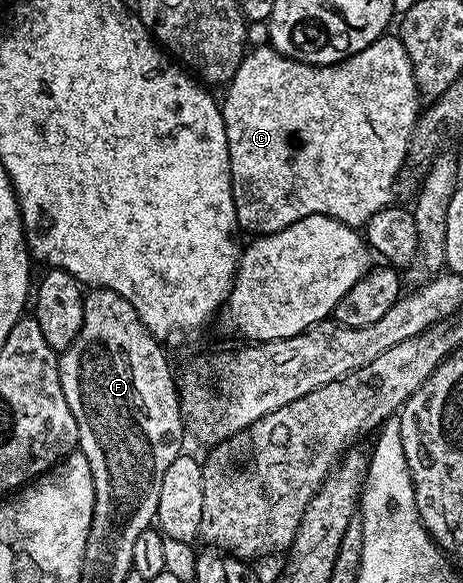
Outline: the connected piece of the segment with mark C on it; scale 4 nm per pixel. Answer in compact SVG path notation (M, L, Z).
M400 35L380 36L378 40L371 42L371 46L359 50L359 54L348 56L347 59L340 60L338 64L328 64L327 66L305 64L299 58L279 54L272 46L254 47L252 50L246 51L245 57L241 59L239 70L235 70L225 91L227 91L225 100L222 99L220 105L229 147L231 186L235 198L238 229L246 228L247 231L253 232L249 234L278 232L311 214L330 216L339 222L350 224L355 229L360 229L379 209L390 207L392 200L389 199L394 199L397 175L401 173L407 146L413 137L413 128L417 124L417 117L423 111L423 100L417 91L411 60L407 58L407 50L403 50Z

